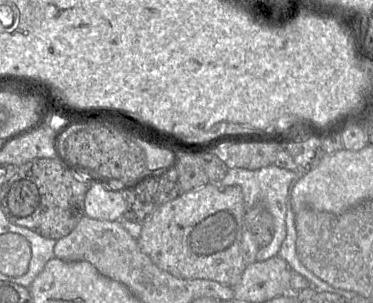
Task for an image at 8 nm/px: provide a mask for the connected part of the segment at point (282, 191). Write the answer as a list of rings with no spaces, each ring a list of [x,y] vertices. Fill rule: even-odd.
[[[274,164],[257,170],[232,168],[228,169],[224,179],[220,183],[214,183],[223,186],[240,186],[244,197],[245,211],[246,208],[250,208],[254,204],[262,204],[264,209],[268,210],[272,214],[275,227],[274,237],[268,246],[259,249],[256,254],[256,261],[262,262],[278,255],[281,245],[286,238],[285,217],[289,186],[297,176],[300,179],[306,172],[308,171],[293,172],[279,168]]]

